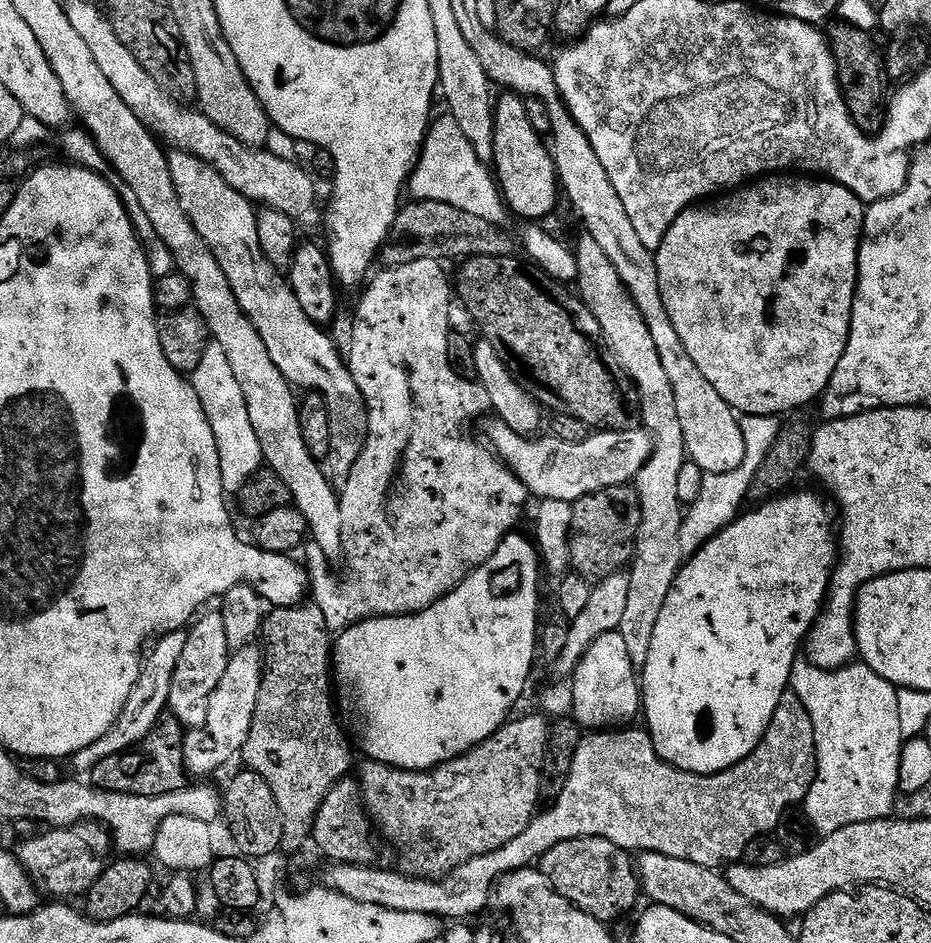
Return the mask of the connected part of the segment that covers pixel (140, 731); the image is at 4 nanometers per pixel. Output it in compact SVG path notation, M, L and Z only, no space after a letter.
M181 630L168 632L151 645L146 659L140 665L138 682L134 690L130 690L130 698L126 698L126 706L122 706L122 714L116 720L116 725L98 742L72 755L70 764L74 771L91 774L94 766L102 762L102 758L110 758L114 754L126 752L148 737L150 730L154 730L154 726L165 715L170 698L170 682L174 682L174 670L178 670L178 658L182 658L182 650L185 649L187 641L187 631Z

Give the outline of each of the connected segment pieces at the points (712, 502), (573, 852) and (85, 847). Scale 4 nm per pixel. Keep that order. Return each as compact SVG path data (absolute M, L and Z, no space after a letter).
M744 416L740 420L740 429L744 439L744 457L736 470L730 473L705 475L702 482L702 491L692 504L687 505L682 522L682 550L686 554L696 552L710 538L714 538L726 525L732 523L737 516L741 515L745 507L744 499L749 499L752 491L752 483L758 474L758 466L766 460L771 451L772 444L779 436L781 421L774 416Z
M587 836L558 842L558 846L554 846L545 856L540 857L538 867L540 873L552 883L554 891L562 894L562 898L566 898L574 906L578 906L578 910L590 914L590 918L595 920L613 922L612 920L618 919L619 916L626 915L635 906L636 899L641 899L642 896L640 878L633 857L623 848L614 846L614 842L610 842L606 838Z
M85 822L82 824L75 824L69 828L54 828L51 830L44 830L41 836L32 836L20 849L15 849L14 855L20 864L28 871L28 875L32 877L33 881L45 893L49 892L49 897L52 898L68 898L64 896L83 897L89 886L95 882L98 877L103 874L105 868L110 863L110 855L113 851L114 845L111 835L101 825L95 822Z

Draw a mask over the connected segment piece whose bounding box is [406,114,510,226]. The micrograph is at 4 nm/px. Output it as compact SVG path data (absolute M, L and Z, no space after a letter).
M437 115L429 123L424 146L420 150L420 159L416 161L416 167L408 178L407 195L412 195L413 201L442 202L497 226L507 225L510 211L501 195L497 177L490 171L487 163L479 160L470 139L466 138L453 116L443 115Z

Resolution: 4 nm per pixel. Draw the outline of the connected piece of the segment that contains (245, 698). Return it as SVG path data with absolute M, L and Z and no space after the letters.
M249 646L231 653L222 682L218 682L218 690L214 690L208 699L204 726L189 731L184 737L184 767L188 769L189 777L212 778L208 776L243 753L246 738L250 738L250 726L254 722L263 677L264 653L259 647Z

